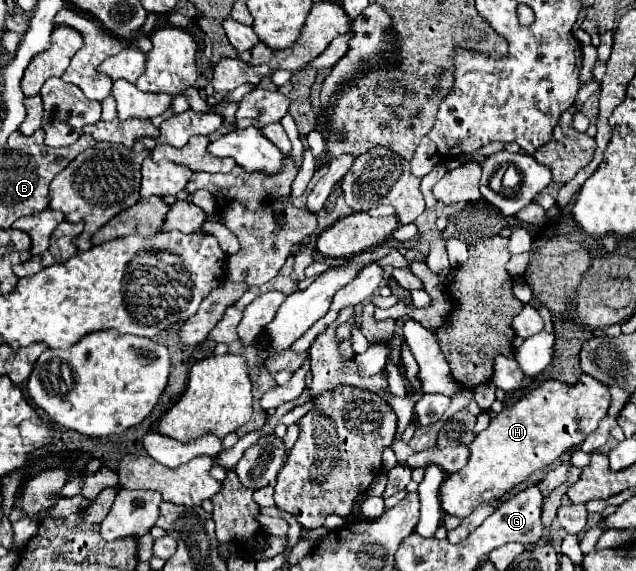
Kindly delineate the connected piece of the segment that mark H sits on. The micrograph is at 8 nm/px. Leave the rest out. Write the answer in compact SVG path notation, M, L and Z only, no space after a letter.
M581 374L577 384L565 384L565 382L559 382L559 380L547 380L543 386L537 386L535 390L525 394L521 400L517 400L513 406L505 406L497 416L491 418L491 424L487 426L487 430L477 434L475 440L471 442L471 446L469 446L471 448L469 462L459 472L449 474L447 480L443 482L441 494L439 494L443 510L447 514L465 518L479 504L491 502L495 498L505 496L511 488L525 482L535 470L553 464L561 454L565 454L573 446L581 444L591 432L595 432L601 418L607 416L609 404L611 404L611 396L609 396L607 386L603 386L601 382L595 382L587 374Z

